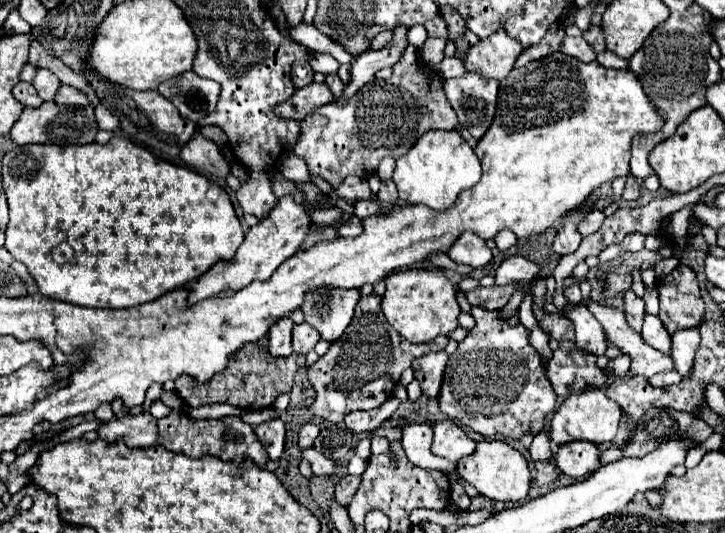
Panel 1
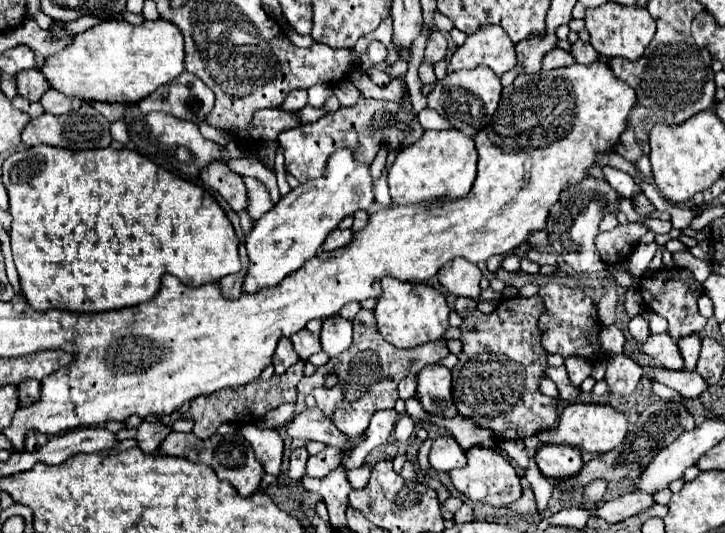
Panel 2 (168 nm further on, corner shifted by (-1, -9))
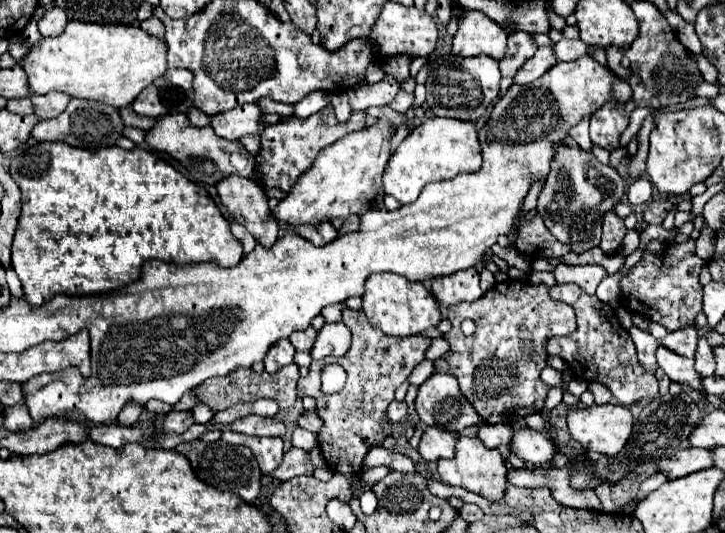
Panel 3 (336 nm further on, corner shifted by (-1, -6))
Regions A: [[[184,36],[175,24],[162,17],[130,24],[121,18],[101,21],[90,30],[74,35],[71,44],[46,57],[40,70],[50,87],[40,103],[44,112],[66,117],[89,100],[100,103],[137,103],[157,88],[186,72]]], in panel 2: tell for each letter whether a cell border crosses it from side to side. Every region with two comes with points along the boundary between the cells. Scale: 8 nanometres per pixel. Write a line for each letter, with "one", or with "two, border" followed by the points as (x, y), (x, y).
A: two, border (50, 87), (52, 86), (63, 94), (74, 96), (84, 102)

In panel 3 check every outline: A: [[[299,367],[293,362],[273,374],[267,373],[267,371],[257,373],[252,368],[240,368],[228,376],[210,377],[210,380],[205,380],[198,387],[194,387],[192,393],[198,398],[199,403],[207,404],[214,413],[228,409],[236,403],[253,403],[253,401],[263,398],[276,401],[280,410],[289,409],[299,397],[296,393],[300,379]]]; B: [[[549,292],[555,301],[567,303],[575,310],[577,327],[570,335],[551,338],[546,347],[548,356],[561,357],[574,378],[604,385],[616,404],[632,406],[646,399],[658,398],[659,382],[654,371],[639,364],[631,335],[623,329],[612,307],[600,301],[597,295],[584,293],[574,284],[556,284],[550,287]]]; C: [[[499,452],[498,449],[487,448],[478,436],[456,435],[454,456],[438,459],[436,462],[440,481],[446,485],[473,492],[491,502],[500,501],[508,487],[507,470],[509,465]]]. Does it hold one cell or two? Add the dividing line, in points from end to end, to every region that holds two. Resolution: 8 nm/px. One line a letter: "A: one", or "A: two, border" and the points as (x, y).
A: one
B: one
C: one

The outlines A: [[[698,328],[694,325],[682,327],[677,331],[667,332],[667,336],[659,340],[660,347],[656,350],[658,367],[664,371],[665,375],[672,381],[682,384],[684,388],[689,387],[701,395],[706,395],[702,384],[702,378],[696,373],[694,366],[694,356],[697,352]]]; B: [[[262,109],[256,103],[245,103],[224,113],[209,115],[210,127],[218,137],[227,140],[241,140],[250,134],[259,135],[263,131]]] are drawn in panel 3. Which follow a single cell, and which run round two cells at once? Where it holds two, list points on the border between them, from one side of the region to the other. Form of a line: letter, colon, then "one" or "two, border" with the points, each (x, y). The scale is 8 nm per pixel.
A: two, border (660, 346), (676, 354), (692, 359)
B: one

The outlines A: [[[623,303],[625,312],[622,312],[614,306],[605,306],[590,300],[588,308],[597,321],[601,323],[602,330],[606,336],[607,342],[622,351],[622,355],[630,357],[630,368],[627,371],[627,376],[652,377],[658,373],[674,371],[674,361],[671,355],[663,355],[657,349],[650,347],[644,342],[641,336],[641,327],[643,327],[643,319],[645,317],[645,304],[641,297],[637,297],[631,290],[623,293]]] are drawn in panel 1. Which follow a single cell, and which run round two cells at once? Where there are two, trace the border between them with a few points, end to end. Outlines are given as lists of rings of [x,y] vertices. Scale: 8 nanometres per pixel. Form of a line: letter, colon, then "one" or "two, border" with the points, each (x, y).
A: two, border (625, 312), (625, 320), (635, 330), (640, 332)

